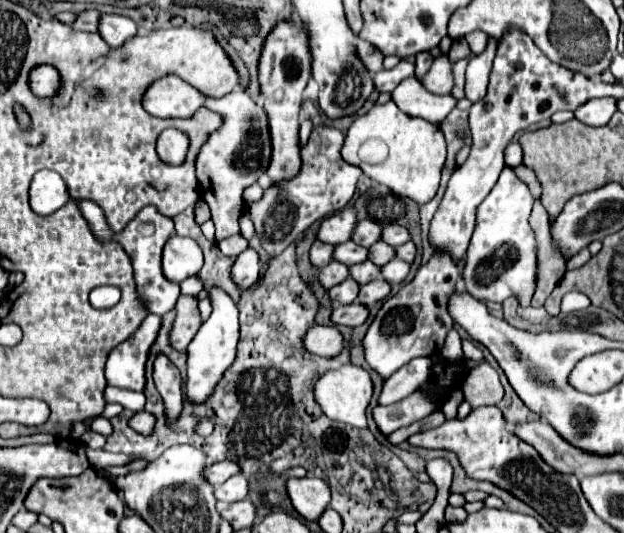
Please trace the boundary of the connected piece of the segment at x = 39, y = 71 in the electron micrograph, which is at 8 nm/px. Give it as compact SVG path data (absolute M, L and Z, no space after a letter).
M37 65L29 73L29 87L37 97L53 97L61 89L61 75L51 65Z

